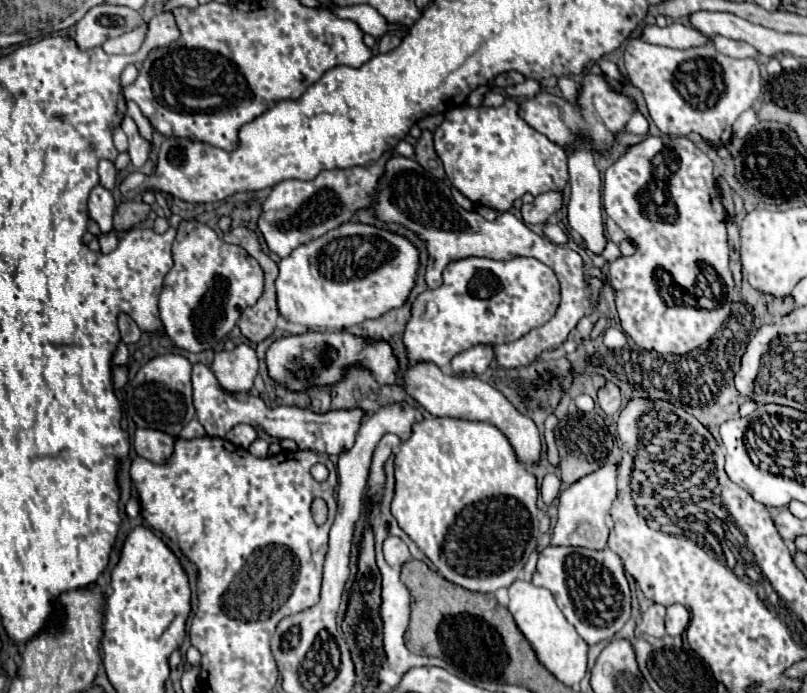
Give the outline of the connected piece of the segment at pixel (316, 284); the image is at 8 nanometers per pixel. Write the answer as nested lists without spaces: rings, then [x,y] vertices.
[[[346,222],[296,248],[278,264],[276,304],[286,322],[306,330],[346,328],[400,308],[414,288],[418,250],[402,236],[366,224]]]

